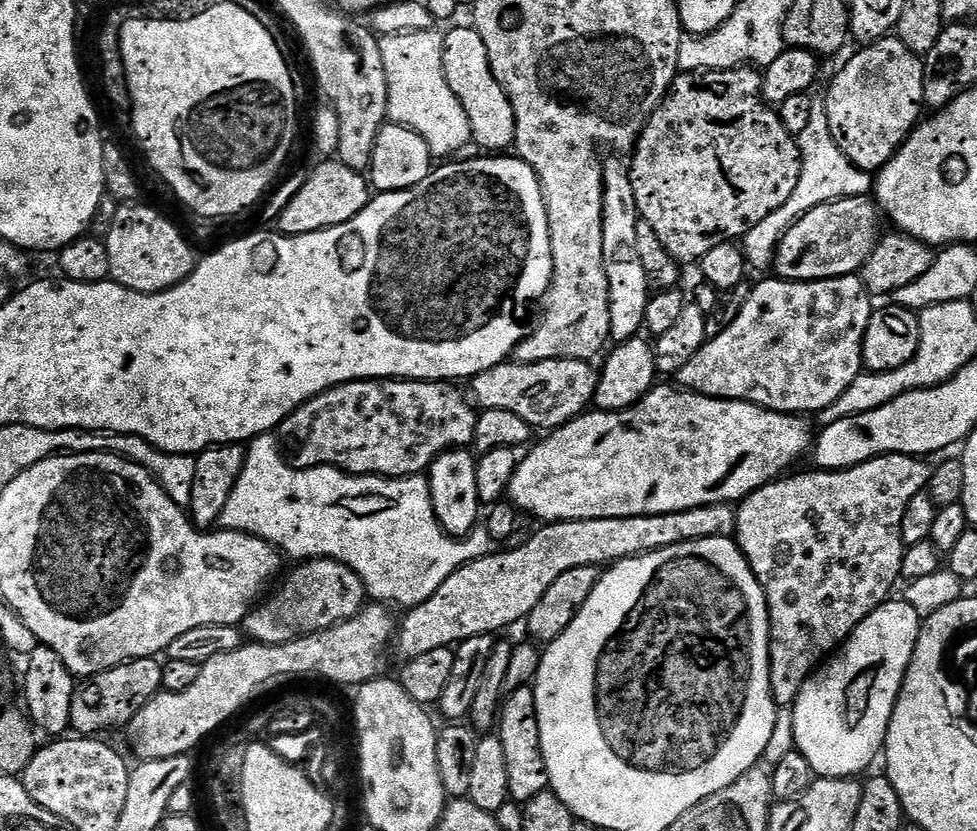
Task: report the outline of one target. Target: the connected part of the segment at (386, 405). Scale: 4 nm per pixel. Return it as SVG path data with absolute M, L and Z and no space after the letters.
M399 378L391 380L351 380L310 398L301 408L294 410L294 414L287 416L280 424L278 436L283 447L287 451L289 448L296 455L295 463L301 468L340 468L344 472L349 472L352 476L387 476L389 478L418 476L427 473L433 462L444 452L450 452L454 448L467 449L476 439L477 409L474 407L473 401L465 393L464 397L456 388L459 387L455 383L442 380L401 380Z

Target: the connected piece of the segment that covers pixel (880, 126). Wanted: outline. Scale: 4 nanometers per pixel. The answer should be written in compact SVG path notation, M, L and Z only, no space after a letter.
M895 38L877 40L859 49L840 68L840 73L832 80L828 88L828 97L822 100L826 110L826 118L830 118L830 134L834 134L834 142L863 172L879 173L880 169L894 158L894 154L904 145L912 129L920 123L925 111L924 103L924 62L915 56L901 41Z

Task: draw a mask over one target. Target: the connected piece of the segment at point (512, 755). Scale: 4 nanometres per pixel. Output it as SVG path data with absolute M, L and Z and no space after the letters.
M531 687L519 688L505 695L500 705L498 735L506 753L509 797L523 806L530 798L549 791L546 758L542 754L542 738L538 730L536 694Z

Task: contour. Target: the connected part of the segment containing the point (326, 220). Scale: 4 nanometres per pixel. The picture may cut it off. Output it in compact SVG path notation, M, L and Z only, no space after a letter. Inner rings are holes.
M324 158L304 180L304 185L288 200L280 212L278 231L282 236L314 234L350 222L370 203L374 189L364 172L356 172L338 158Z

